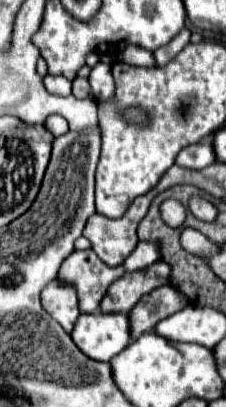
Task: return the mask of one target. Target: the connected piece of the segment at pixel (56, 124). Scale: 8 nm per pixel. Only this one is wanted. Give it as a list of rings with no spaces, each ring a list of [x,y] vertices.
[[[49,115],[47,121],[45,121],[45,127],[47,127],[55,137],[59,137],[59,135],[63,135],[63,133],[69,131],[69,123],[67,123],[61,115]]]

